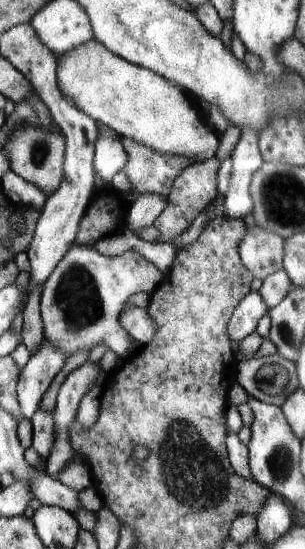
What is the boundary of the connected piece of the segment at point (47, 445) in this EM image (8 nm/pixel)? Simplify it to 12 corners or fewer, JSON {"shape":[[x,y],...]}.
{"shape":[[56,407],[40,408],[32,418],[33,448],[40,452],[34,467],[47,473],[56,444]]}

